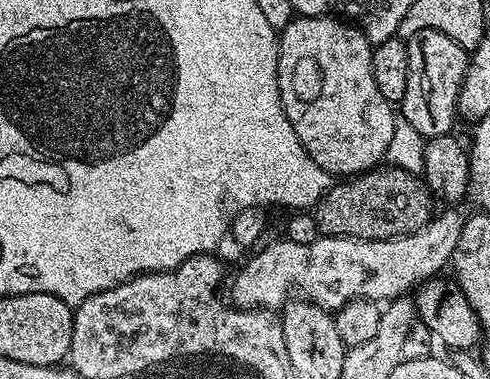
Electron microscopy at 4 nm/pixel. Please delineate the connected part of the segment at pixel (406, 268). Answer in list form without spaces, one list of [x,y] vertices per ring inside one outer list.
[[[446,212],[443,214],[443,216],[435,215],[425,228],[416,230],[407,236],[397,236],[391,240],[357,240],[356,238],[348,238],[347,236],[319,235],[319,238],[316,242],[312,242],[311,244],[297,244],[296,242],[292,242],[291,240],[285,238],[279,238],[275,244],[268,245],[267,248],[263,250],[263,252],[255,251],[253,253],[255,256],[252,257],[251,260],[248,261],[247,264],[239,270],[238,277],[235,278],[234,285],[232,285],[230,288],[231,297],[229,296],[229,299],[233,301],[237,307],[240,308],[265,308],[267,310],[281,309],[288,300],[288,295],[286,296],[286,292],[294,292],[290,294],[297,294],[303,300],[311,300],[313,304],[319,304],[321,308],[325,308],[327,310],[340,309],[345,304],[347,304],[348,301],[357,299],[372,300],[375,302],[392,301],[397,298],[397,296],[407,295],[407,293],[409,293],[412,289],[415,289],[418,285],[421,285],[423,282],[437,277],[439,273],[441,273],[438,271],[440,271],[441,268],[445,266],[445,264],[447,267],[447,265],[451,263],[454,251],[456,250],[456,238],[462,229],[462,221],[463,217],[461,215],[457,216],[457,214],[454,212]]]

